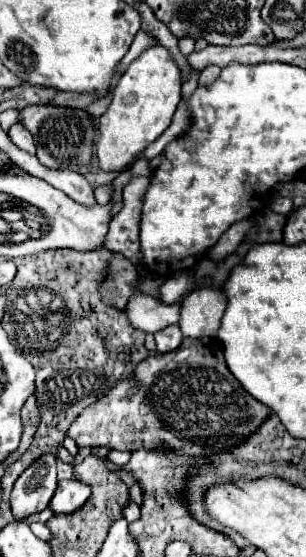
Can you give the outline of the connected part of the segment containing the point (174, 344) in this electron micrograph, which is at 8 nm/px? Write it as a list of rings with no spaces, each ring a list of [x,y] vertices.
[[[169,325],[169,327],[155,333],[155,343],[157,343],[159,353],[175,351],[181,341],[183,341],[183,333],[181,333],[181,329],[177,325]]]

